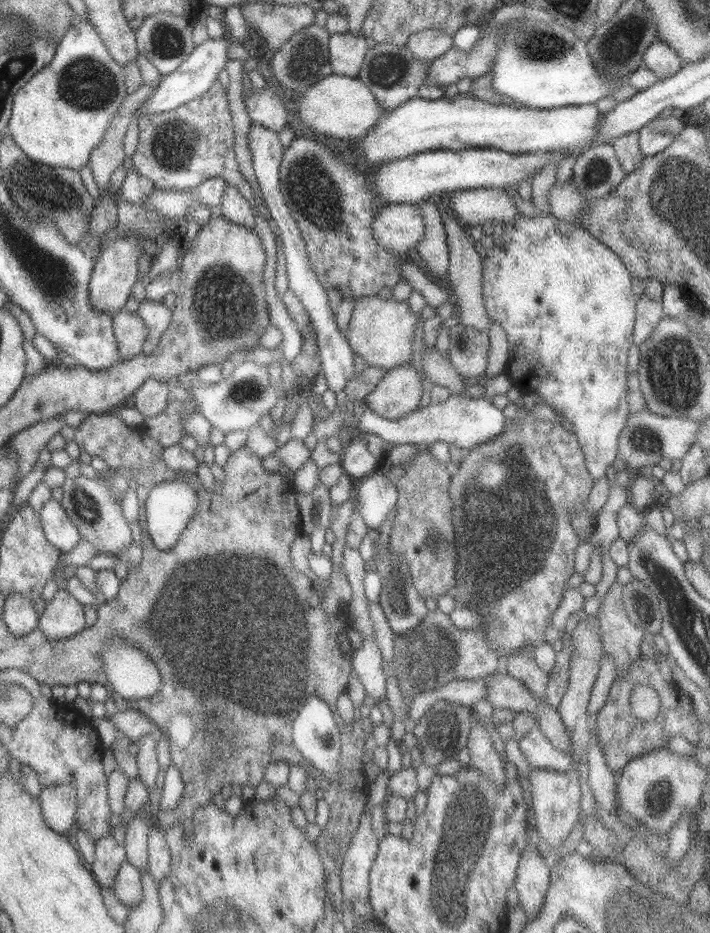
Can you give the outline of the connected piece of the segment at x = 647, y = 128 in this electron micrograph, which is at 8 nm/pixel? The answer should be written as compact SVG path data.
M672 115L667 118L656 117L637 131L639 152L643 157L663 153L683 127L683 122Z

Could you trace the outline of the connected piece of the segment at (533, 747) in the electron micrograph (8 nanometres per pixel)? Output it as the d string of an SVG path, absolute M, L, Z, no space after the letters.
M531 727L518 743L523 758L529 768L541 769L543 772L568 772L572 768L572 760L547 741L540 729Z

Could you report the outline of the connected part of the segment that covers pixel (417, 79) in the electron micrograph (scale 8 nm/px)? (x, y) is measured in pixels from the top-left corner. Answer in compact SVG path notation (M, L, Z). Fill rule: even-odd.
M375 43L367 50L356 77L371 91L379 107L390 112L408 98L417 96L417 88L425 84L426 66L421 61L415 61L405 46L395 47L391 44Z

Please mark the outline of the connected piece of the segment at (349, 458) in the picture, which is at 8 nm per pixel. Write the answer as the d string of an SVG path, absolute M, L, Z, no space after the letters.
M355 438L341 452L339 462L341 468L345 475L354 481L371 475L381 467L381 461L373 457L366 449L365 443L358 438Z

